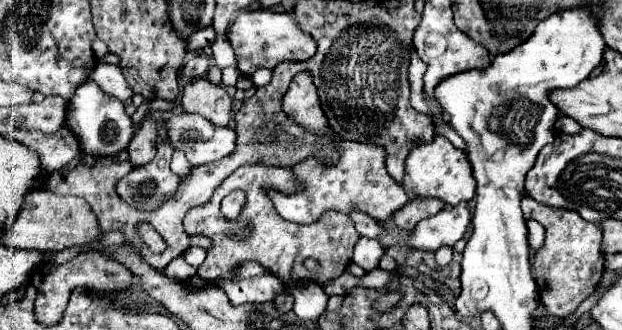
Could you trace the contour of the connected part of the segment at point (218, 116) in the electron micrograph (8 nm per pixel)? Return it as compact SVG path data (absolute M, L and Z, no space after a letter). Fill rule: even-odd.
M195 78L185 86L181 106L185 112L205 116L215 126L227 126L231 120L229 94L205 78Z

